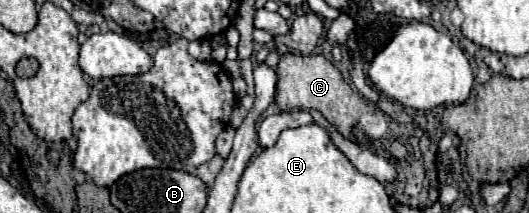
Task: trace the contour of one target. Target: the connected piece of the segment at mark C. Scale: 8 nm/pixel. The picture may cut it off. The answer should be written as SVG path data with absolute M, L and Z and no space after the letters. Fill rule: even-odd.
M286 53L280 57L280 63L276 67L276 75L278 75L278 85L276 85L276 103L282 111L292 111L292 109L316 109L320 111L326 121L340 131L346 139L366 145L364 139L368 141L376 141L376 139L398 139L398 141L406 141L408 137L404 135L402 123L390 119L382 109L378 109L374 103L362 99L358 93L354 93L354 89L344 81L342 73L332 65L332 61L328 61L324 55L292 55ZM368 113L374 121L374 131L372 135L368 133ZM380 117L384 117L384 131L378 137L378 127L376 123L380 121ZM392 121L396 123L392 127Z

